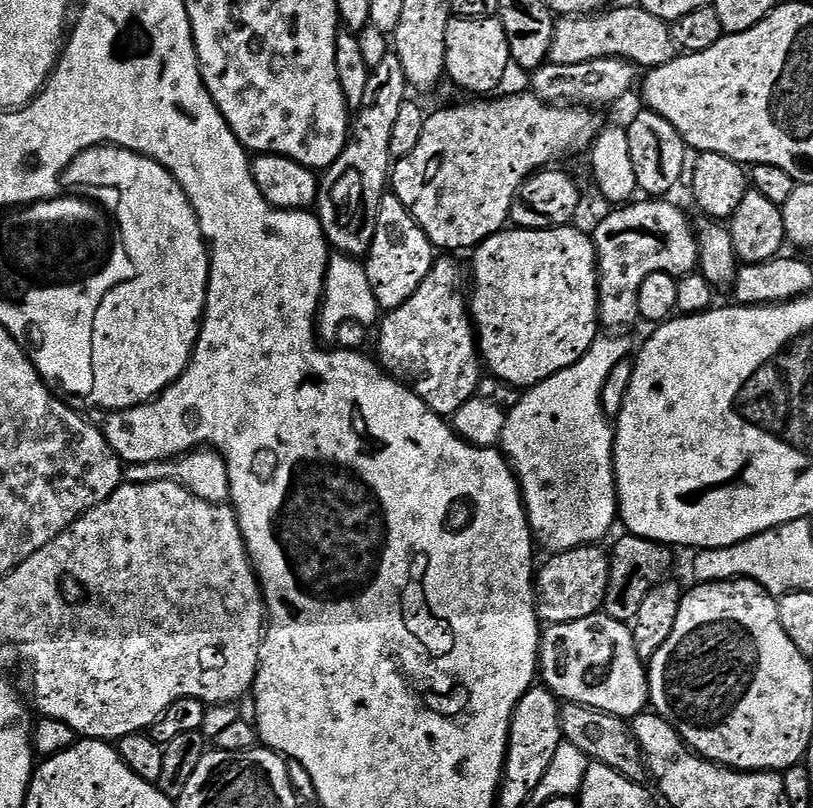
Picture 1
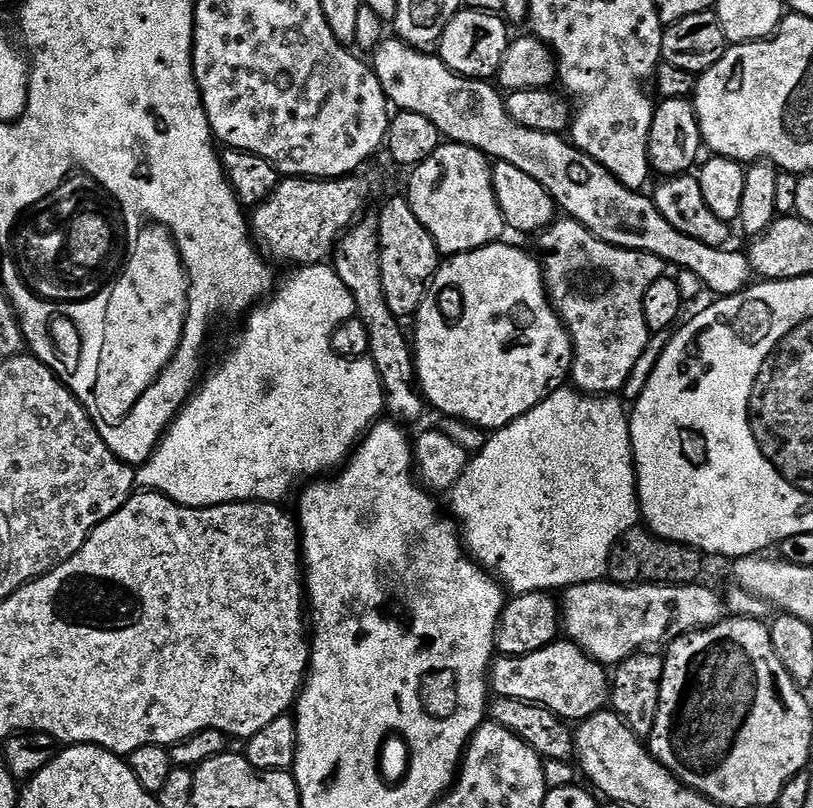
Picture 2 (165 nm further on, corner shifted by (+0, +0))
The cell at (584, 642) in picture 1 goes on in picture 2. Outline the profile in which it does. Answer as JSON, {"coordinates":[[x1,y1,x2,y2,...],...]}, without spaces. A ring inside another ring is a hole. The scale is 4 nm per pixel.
{"coordinates":[[567,638,557,639,555,644,548,644,542,650,526,656,500,658,490,669,490,688,497,697,505,700,521,700,531,704,540,704,548,708,555,716,565,722,583,722,591,720,597,712,605,711,610,700,610,672,600,661,583,652,577,644]]}

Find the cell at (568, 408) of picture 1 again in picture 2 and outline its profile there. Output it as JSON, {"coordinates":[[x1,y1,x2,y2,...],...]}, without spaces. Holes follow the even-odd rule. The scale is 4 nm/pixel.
{"coordinates":[[568,386,561,387,522,418,518,418,506,428,499,429,495,434,489,435,492,437,489,438,488,445,477,456,475,453,471,457,464,477,459,480,455,488,451,489,452,508,456,511,454,516,462,525,462,536,466,541,466,548,471,559,475,560,481,568,498,574,499,579,509,589,513,588,513,593,551,593,556,590,552,588,567,590,575,584,590,584,593,580,604,580,609,575,610,565,618,545,641,523,642,511,636,478,636,458,632,453,630,416,626,408,624,412,623,406,616,400,619,399,615,395,589,396]]}

